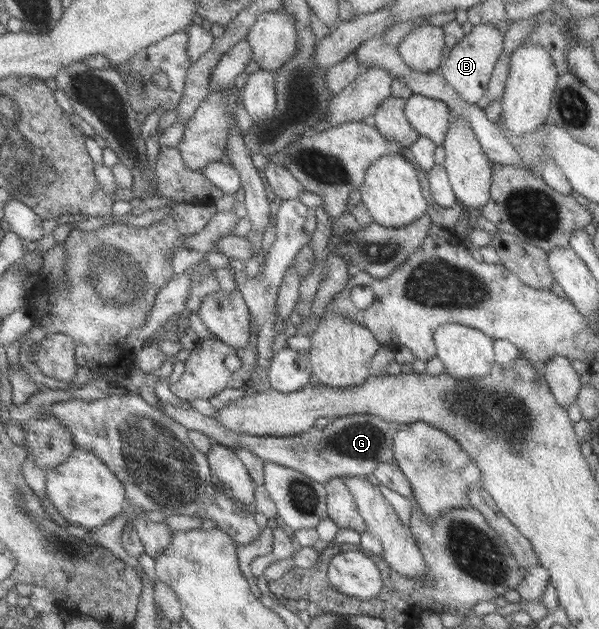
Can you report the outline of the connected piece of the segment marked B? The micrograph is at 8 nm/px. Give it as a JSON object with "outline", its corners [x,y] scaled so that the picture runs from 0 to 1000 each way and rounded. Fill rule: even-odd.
{"outline":[[[796,38],[786,45],[783,52],[770,59],[770,64],[753,76],[748,86],[740,89],[731,105],[733,114],[773,161],[793,167],[810,149],[826,97],[840,81],[840,60],[835,45],[821,38]]]}

